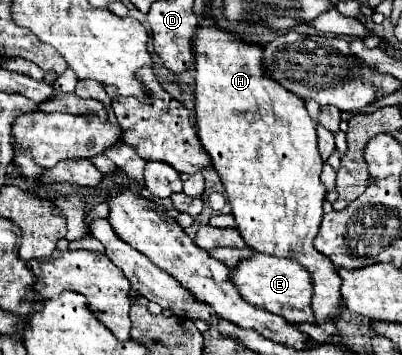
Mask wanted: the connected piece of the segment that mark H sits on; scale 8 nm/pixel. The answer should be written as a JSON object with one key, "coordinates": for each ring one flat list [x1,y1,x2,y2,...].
{"coordinates":[[205,21,203,23,203,29,199,29,193,37,193,53,195,53,195,99,197,99,197,105,195,105,195,111,197,111,197,125,199,125,199,141,203,145,203,149,207,151,207,155,211,157,211,163,213,167,217,169,223,185,225,185,225,191,227,191,227,199,231,203,231,213,235,217,235,223,237,223,237,229,241,233,241,237,245,239,245,243,259,251,259,253,267,253,267,255,275,255,275,257,287,257,287,259,293,259,297,261,299,265,303,265,311,279,313,279,313,299,311,299,311,309,313,309,313,315,315,315,315,321,317,325,323,325,327,321,335,321,339,317,339,307,341,307,341,293,339,293,339,287,341,287,341,277,335,269,335,265,331,263,331,259,327,259,327,255,319,255,319,251,315,251,315,245,313,245,313,239,317,235,317,229,321,225,321,217,323,217,323,199,325,199,325,187,323,183,319,181,319,175,321,175,321,167,323,167,323,161,319,157,319,151,317,151,317,135,315,135,315,121,309,117,307,109,305,109,305,101,297,95,293,95,291,91,287,91,285,87,281,87,279,83,275,83,261,67,261,47,257,45,247,45,247,43,241,43,237,41,235,37,231,37,229,33,225,31,219,31,211,21]]}

